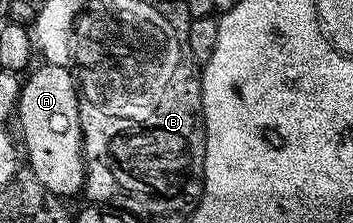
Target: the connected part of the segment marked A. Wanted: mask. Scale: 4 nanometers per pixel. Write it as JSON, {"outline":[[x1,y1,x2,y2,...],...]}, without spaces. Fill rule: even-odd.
{"outline":[[50,66,30,69,21,84,21,95,17,97,16,121,21,121,23,154,29,157,28,169,51,193,58,196,82,193,85,185,85,151,81,148,81,121,77,99,77,79,69,66]]}

